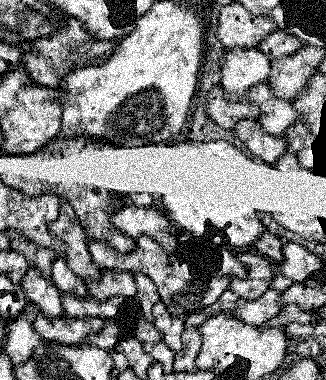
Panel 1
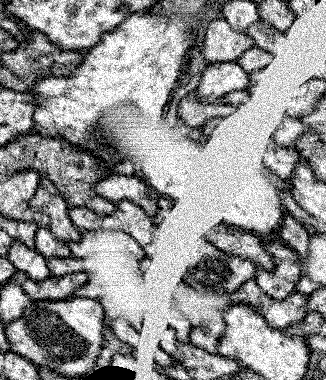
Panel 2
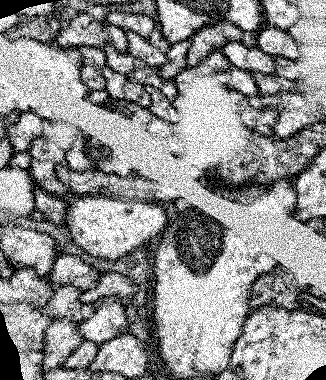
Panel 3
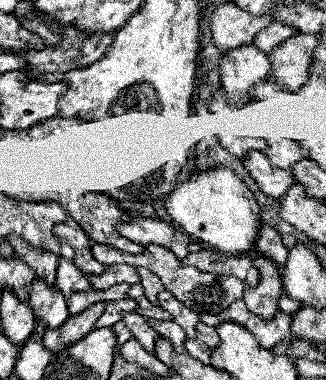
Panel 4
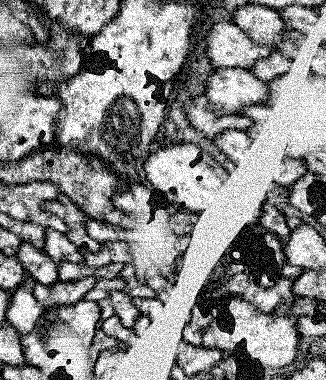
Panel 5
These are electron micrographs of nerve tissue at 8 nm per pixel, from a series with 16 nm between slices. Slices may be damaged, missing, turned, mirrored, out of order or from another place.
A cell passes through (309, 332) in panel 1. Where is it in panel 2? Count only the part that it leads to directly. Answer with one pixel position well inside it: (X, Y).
(316, 344)

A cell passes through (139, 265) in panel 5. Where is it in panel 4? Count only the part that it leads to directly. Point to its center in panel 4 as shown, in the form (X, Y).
(153, 286)

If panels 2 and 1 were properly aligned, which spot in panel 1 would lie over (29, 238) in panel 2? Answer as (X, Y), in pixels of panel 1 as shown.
(45, 264)

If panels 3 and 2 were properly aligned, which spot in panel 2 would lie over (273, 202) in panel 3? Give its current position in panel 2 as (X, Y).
(56, 119)

